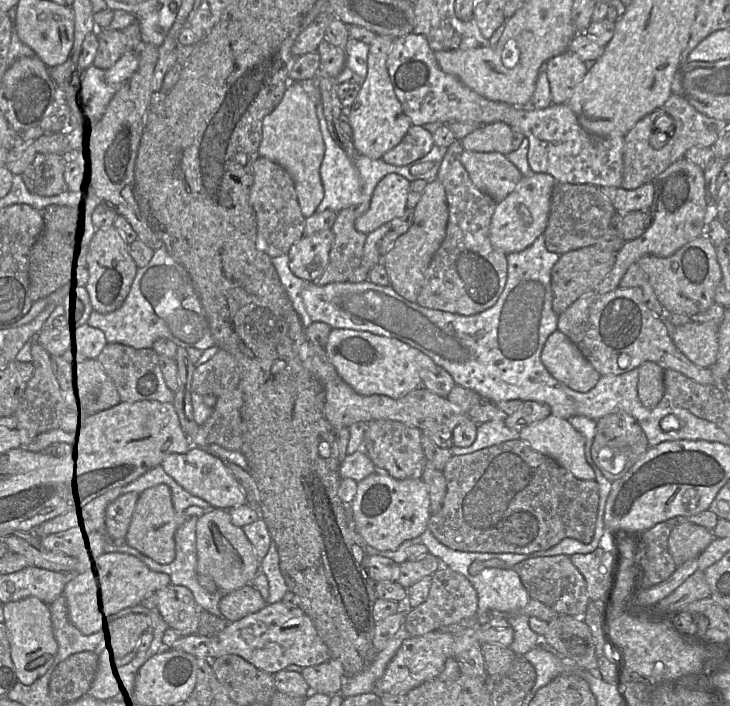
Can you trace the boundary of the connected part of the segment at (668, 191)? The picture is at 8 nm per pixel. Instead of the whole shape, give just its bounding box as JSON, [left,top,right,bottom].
[595,157,708,294]

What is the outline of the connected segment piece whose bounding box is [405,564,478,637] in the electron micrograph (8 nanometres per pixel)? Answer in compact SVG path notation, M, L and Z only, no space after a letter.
M442 564L431 578L427 599L406 614L405 629L409 637L421 636L441 627L457 624L464 619L474 617L477 613L477 593L465 576Z

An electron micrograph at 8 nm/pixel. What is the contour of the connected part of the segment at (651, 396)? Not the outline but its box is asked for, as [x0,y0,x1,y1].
[637,362,665,408]

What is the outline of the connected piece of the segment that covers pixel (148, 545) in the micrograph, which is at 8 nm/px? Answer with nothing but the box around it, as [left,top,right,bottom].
[127,485,189,564]

